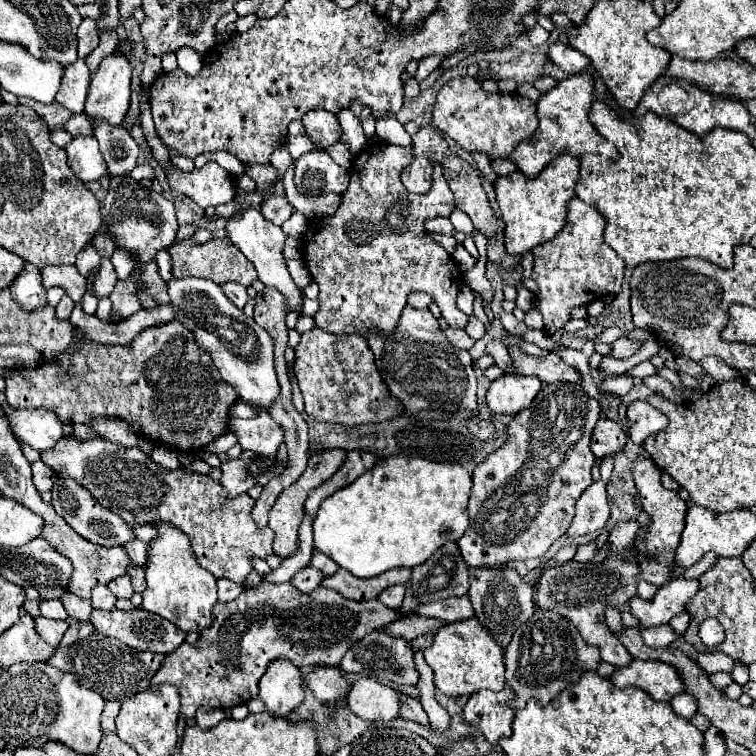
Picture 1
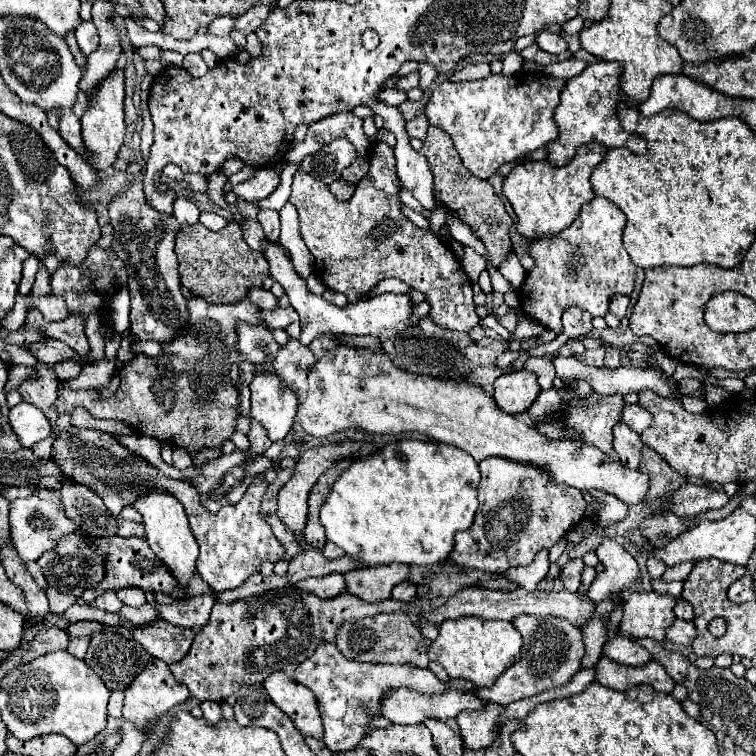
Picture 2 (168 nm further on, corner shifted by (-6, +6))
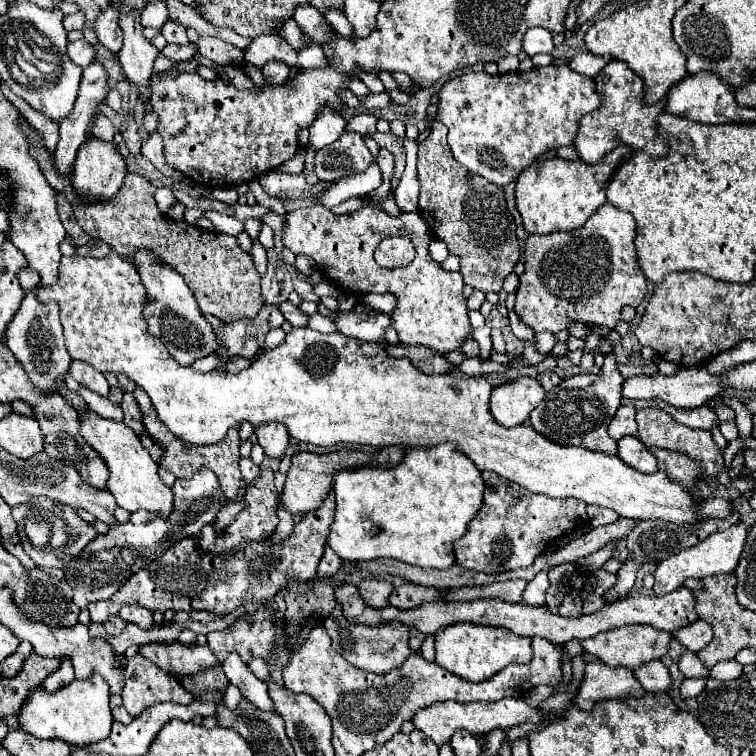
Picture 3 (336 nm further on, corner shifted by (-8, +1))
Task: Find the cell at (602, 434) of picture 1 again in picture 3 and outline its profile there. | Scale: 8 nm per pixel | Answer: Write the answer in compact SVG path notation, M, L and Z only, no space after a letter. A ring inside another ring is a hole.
M624 437L622 441L618 441L618 457L640 473L658 471L656 457L652 455L652 451L646 445L642 445L642 441L638 437Z

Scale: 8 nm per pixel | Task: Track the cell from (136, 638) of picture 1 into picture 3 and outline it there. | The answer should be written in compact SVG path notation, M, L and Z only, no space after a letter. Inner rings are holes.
M150 643L140 647L140 651L144 657L154 661L158 667L162 667L162 671L168 671L168 673L194 675L202 669L218 665L218 659L214 657L214 653L204 645L186 647L182 643L170 643L170 645Z

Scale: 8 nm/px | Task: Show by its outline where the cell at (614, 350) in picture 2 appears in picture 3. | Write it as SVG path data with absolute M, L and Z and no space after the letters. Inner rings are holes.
M608 351L608 353L604 353L604 365L602 365L600 375L592 377L592 383L588 387L578 387L576 377L560 381L538 403L538 407L530 415L530 425L540 435L544 435L546 439L550 439L554 443L586 447L586 449L594 449L594 451L604 451L608 455L616 455L618 445L612 441L612 437L606 433L606 429L608 429L608 423L612 421L616 409L622 405L622 383L624 383L624 377L616 369L616 355L614 355L614 351Z

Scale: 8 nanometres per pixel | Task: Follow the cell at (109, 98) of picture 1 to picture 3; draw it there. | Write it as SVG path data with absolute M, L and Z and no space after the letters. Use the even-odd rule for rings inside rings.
M88 137L86 143L80 147L78 151L78 161L74 165L74 195L80 201L108 201L112 199L118 189L122 187L122 181L126 177L126 161L122 159L122 155L116 151L114 143L106 143L100 141L96 137Z

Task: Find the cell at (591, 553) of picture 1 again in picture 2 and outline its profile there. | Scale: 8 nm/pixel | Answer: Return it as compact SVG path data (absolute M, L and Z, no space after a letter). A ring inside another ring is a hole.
M575 558L569 561L561 570L561 579L564 583L565 589L569 592L577 592L580 581L581 574L585 564L582 559Z

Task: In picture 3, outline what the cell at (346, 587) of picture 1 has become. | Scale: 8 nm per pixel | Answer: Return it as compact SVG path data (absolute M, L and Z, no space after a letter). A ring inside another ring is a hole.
M366 579L358 585L358 593L362 595L364 603L374 609L388 607L388 595L392 593L392 589L394 589L392 583L380 579Z

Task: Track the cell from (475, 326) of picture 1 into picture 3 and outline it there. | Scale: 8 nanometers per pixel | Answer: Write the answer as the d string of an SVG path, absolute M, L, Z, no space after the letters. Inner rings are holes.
M470 337L466 339L464 345L458 347L458 351L464 353L464 357L476 357L476 359L480 359L480 345L474 339L470 339Z

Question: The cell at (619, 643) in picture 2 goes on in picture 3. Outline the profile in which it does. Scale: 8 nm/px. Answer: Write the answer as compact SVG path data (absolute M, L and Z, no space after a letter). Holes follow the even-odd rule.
M648 661L646 665L642 665L642 669L636 669L634 675L648 693L660 693L672 689L670 671L662 665L662 661Z

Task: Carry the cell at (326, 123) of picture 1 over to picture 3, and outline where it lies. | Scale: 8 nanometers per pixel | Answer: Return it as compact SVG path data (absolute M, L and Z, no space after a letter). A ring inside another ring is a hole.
M360 113L348 121L346 129L356 131L360 135L374 135L376 133L376 121L378 121L378 117L374 113Z

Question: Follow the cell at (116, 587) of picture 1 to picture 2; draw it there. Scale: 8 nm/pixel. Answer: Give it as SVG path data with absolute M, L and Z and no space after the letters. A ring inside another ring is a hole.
M128 586L128 588L120 588L118 590L118 598L128 604L128 606L142 606L146 602L144 598L144 590L136 588L136 586Z

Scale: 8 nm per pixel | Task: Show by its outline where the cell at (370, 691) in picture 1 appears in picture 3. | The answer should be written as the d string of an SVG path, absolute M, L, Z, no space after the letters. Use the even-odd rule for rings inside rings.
M500 699L500 701L492 701L492 703L458 703L458 701L444 701L442 705L430 705L430 709L422 709L422 713L416 713L412 717L412 723L416 725L416 729L420 729L426 737L430 737L438 747L442 747L444 743L450 741L450 737L454 735L456 729L464 729L472 735L486 735L494 729L512 729L516 725L522 723L542 723L544 721L544 713L540 707L530 707L528 703L524 703L522 699Z

